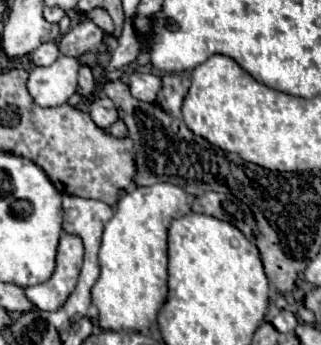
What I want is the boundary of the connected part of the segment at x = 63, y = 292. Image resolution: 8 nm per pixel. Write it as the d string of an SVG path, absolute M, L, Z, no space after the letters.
M62 233L56 255L56 269L48 281L24 289L28 301L42 311L58 311L74 291L78 273L82 269L82 253L82 241L74 235Z

